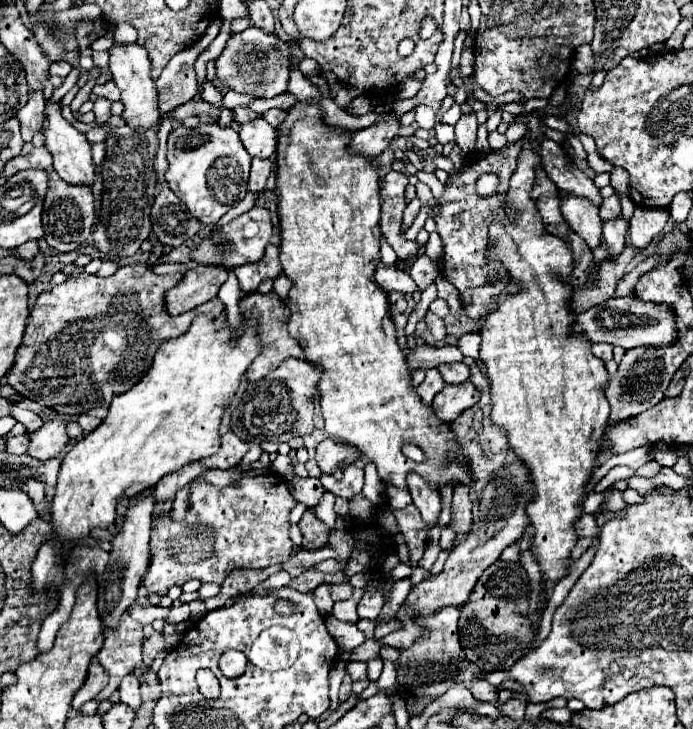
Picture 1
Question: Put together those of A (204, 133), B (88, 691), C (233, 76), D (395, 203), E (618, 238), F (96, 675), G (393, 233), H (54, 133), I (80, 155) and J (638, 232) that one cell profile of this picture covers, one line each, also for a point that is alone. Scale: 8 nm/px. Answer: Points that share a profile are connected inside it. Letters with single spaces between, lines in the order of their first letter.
A
B F
C
D G
E
H I
J

